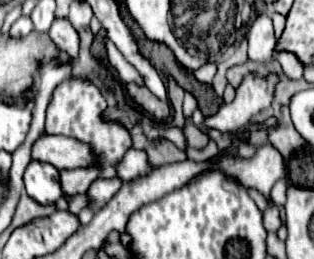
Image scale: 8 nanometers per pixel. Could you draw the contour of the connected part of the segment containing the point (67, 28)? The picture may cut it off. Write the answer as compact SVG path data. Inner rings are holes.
M55 19L49 29L51 41L57 45L61 53L67 53L71 57L77 57L79 51L79 35L75 27L67 19Z

